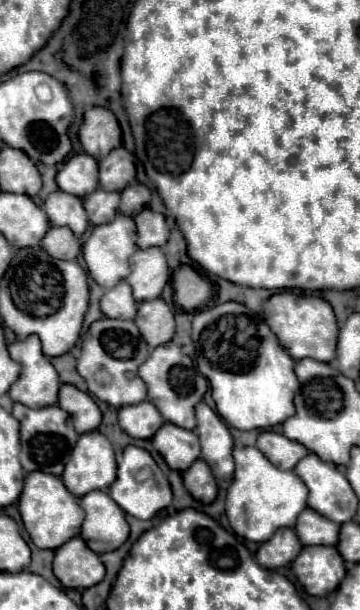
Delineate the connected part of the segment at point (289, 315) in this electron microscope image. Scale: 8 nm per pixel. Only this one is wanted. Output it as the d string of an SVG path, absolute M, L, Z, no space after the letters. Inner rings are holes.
M276 293L264 303L264 319L274 329L282 347L294 359L316 359L330 363L336 357L336 341L338 341L338 325L334 311L328 301L322 297L306 297L292 293Z

